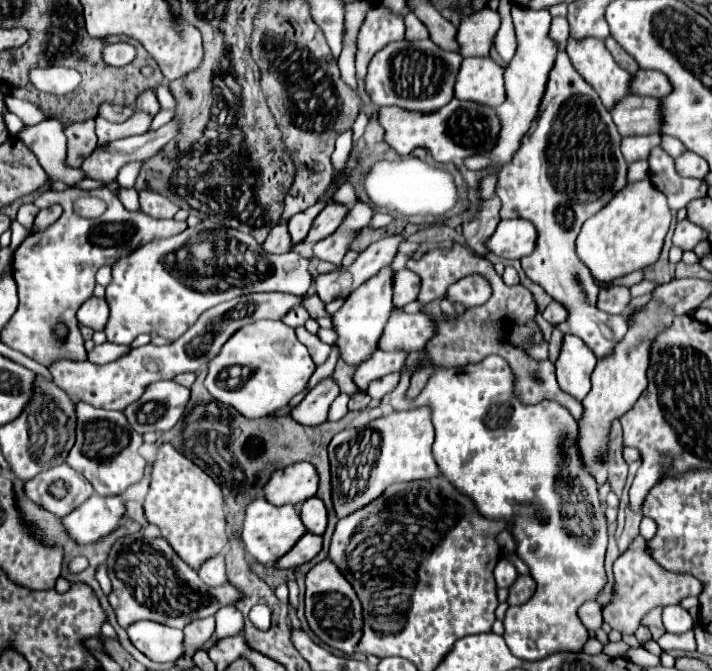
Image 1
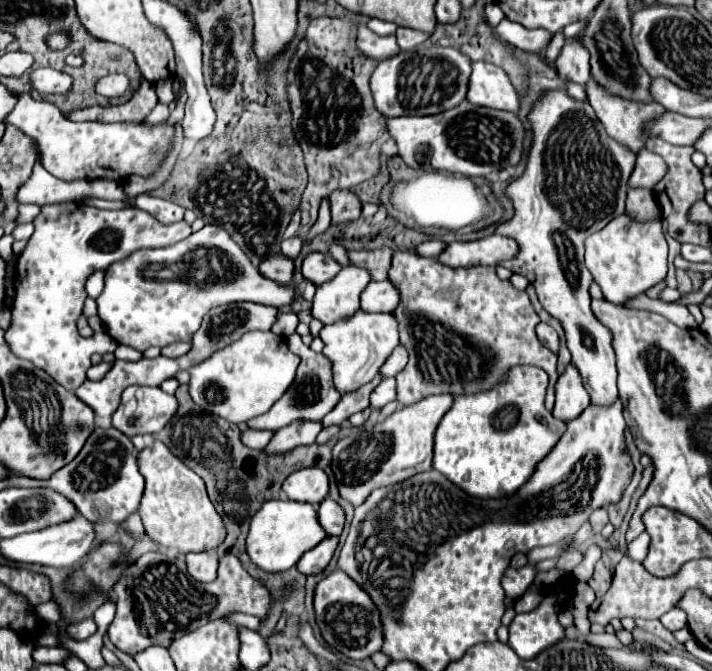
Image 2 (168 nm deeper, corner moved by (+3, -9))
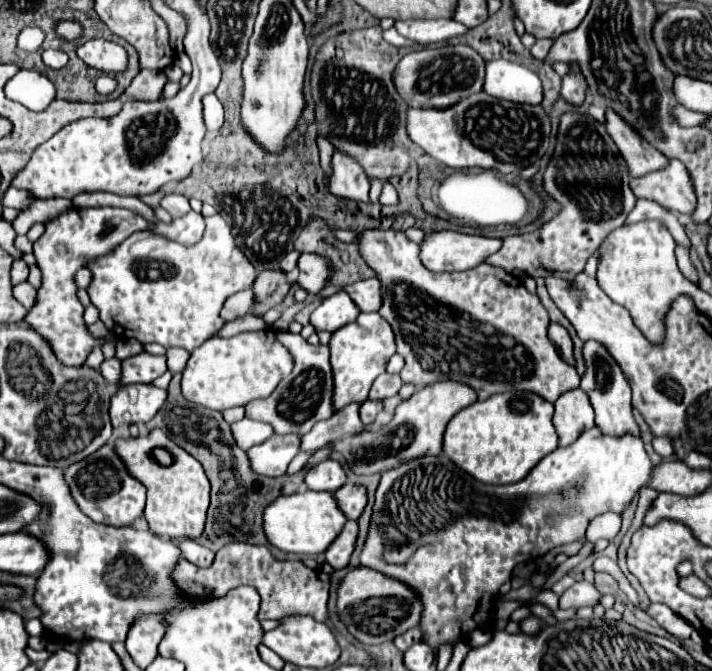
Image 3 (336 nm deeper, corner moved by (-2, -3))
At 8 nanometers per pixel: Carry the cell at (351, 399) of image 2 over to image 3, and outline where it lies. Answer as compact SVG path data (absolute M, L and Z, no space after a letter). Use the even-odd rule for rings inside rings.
M350 403L344 409L338 409L330 419L318 421L310 433L302 437L302 451L320 449L326 443L334 443L342 435L354 435L362 431L362 421L358 417L360 403Z

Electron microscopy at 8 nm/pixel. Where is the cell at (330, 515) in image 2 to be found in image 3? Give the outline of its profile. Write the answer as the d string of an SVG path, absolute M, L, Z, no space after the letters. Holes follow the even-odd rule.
M342 485L336 493L334 493L338 507L342 509L342 513L348 519L358 519L364 505L366 505L366 489L364 487L356 487L356 485Z

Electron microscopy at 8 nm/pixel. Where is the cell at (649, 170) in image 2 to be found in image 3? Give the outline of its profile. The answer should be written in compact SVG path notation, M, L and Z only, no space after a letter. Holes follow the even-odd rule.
M670 159L664 169L630 179L630 189L636 197L658 201L666 209L678 213L694 211L694 187L690 187L686 167L678 159Z

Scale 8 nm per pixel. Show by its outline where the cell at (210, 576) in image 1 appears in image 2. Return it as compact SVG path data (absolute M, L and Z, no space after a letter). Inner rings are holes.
M187 553L185 563L191 577L197 581L211 581L217 577L219 557L215 553Z

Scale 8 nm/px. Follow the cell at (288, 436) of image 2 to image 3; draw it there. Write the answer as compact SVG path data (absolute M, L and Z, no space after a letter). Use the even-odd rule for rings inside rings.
M288 433L288 435L272 435L268 441L248 449L250 463L254 465L256 473L278 477L286 473L290 461L300 451L300 435Z

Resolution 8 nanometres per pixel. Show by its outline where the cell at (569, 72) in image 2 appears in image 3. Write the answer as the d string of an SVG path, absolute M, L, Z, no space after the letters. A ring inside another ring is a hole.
M570 63L568 65L570 71L562 77L562 97L574 105L580 105L584 101L586 95L586 79L578 67L578 63Z

